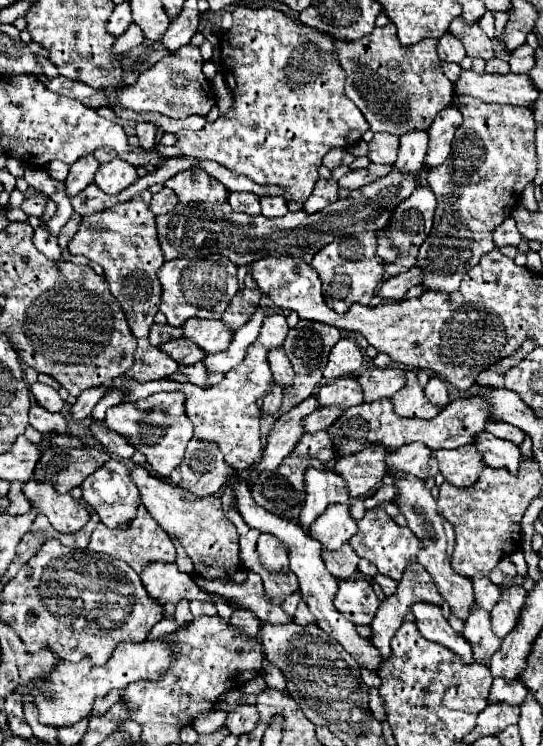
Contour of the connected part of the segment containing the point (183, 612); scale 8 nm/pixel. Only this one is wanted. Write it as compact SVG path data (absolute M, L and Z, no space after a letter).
M180 601L178 605L176 605L176 613L174 613L174 617L176 617L176 625L188 625L194 617L192 617L192 613L190 613L190 607L188 607L188 601Z

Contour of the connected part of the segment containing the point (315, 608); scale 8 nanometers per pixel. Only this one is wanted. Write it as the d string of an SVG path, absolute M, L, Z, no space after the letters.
M230 475L228 477L228 483L232 489L234 489L234 495L236 495L236 505L238 505L238 511L240 515L244 517L244 521L252 527L252 529L258 529L260 533L272 533L274 537L278 537L280 541L284 541L288 545L288 551L290 551L290 569L296 573L298 577L298 585L300 585L300 591L302 591L302 599L306 601L308 609L314 613L316 617L316 625L322 627L322 631L326 631L334 641L338 641L356 661L360 667L368 669L368 671L374 671L382 665L382 657L378 653L378 649L374 649L372 641L370 639L364 639L358 635L354 623L346 621L336 609L334 609L334 593L338 591L338 579L332 577L332 573L324 567L324 561L322 561L322 549L320 549L320 543L306 537L304 529L292 521L284 521L280 517L274 517L272 513L268 513L266 509L262 509L260 505L254 503L252 495L250 495L250 489L244 481L240 481L238 477Z

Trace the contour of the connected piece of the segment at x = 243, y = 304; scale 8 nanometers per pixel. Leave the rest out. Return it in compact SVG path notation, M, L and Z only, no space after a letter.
M238 289L238 293L234 295L234 301L230 301L226 313L222 313L222 321L224 325L228 325L230 329L240 329L244 323L248 323L248 319L254 315L258 303L260 303L262 293L258 289Z

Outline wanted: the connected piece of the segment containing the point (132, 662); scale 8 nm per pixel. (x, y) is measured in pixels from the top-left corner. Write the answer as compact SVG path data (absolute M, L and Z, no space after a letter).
M162 635L158 639L148 639L142 643L120 643L110 657L110 661L102 667L92 665L90 659L82 659L80 663L58 663L52 679L48 679L48 691L54 693L52 699L42 697L42 685L36 689L36 703L40 721L44 725L52 727L66 727L72 723L78 723L84 717L90 717L92 701L98 697L98 693L108 693L110 689L124 689L126 685L140 681L140 679L160 679L174 661L174 651L170 649L170 635Z

